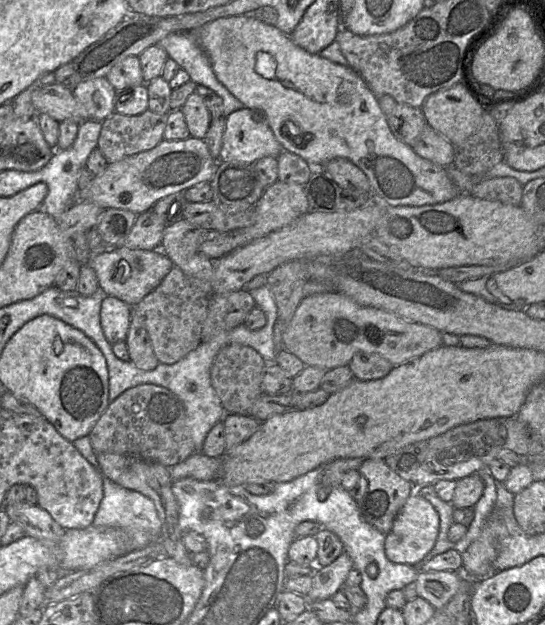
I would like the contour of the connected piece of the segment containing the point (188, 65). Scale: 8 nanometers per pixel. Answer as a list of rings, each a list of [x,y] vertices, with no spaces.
[[[177,32],[169,34],[156,45],[162,47],[180,68],[190,76],[197,85],[203,85],[214,91],[222,101],[222,111],[227,117],[244,105],[234,97],[216,78],[210,61],[200,46],[193,32]]]

